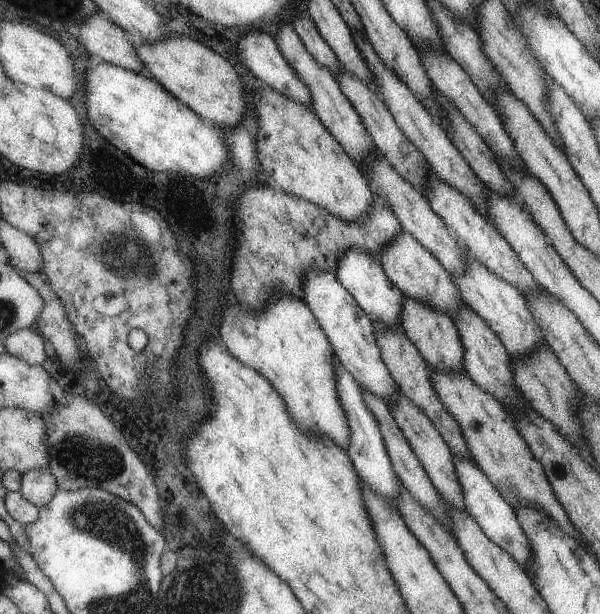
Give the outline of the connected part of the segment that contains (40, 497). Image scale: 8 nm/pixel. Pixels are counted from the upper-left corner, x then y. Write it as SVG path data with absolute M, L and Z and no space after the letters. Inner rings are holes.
M34 469L20 473L20 495L36 507L47 504L58 489L55 477L49 469Z

